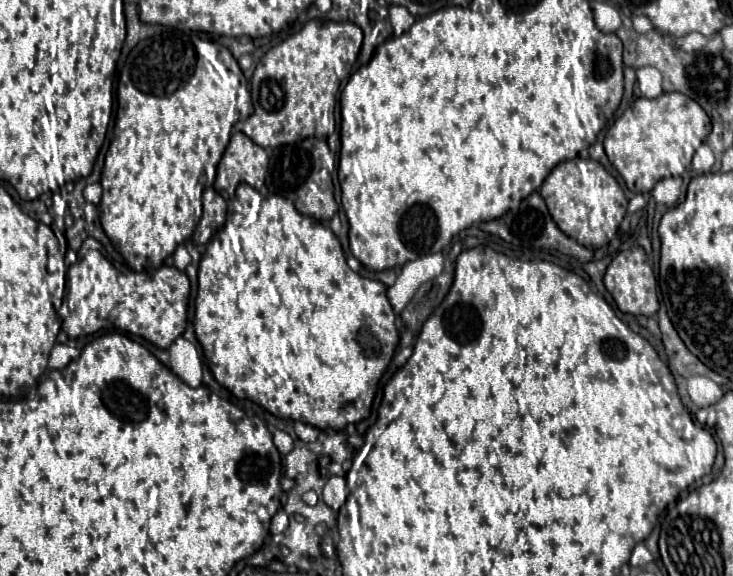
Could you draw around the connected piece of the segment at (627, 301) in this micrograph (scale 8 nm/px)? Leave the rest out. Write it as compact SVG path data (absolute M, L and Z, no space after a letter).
M634 247L628 251L620 251L612 263L606 269L604 275L604 285L614 297L618 309L622 313L632 313L632 315L646 315L652 317L658 311L658 295L656 295L656 277L654 271L646 259L646 253L642 247Z

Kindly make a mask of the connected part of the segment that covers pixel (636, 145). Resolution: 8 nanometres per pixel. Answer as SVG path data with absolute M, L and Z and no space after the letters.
M676 91L674 93L662 93L656 99L646 99L646 97L636 99L622 113L622 117L618 117L614 121L614 125L608 129L606 139L604 139L604 149L606 149L610 163L622 175L626 187L632 193L650 193L652 187L656 185L656 181L660 181L668 175L680 177L682 173L686 173L690 169L694 151L708 139L710 131L712 131L712 121L706 115L706 111L694 99L686 97L684 93L676 93Z

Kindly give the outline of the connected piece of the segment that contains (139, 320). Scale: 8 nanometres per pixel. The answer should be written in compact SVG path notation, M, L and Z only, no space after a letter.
M88 237L80 251L78 261L67 269L65 297L58 314L61 318L61 330L68 333L69 338L78 338L80 335L90 335L98 329L116 329L122 333L144 337L146 341L154 343L156 347L168 349L176 337L184 333L186 327L186 311L188 311L188 295L190 295L190 281L184 271L178 271L176 267L162 265L152 271L128 271L120 273L102 253L100 241L94 237Z

